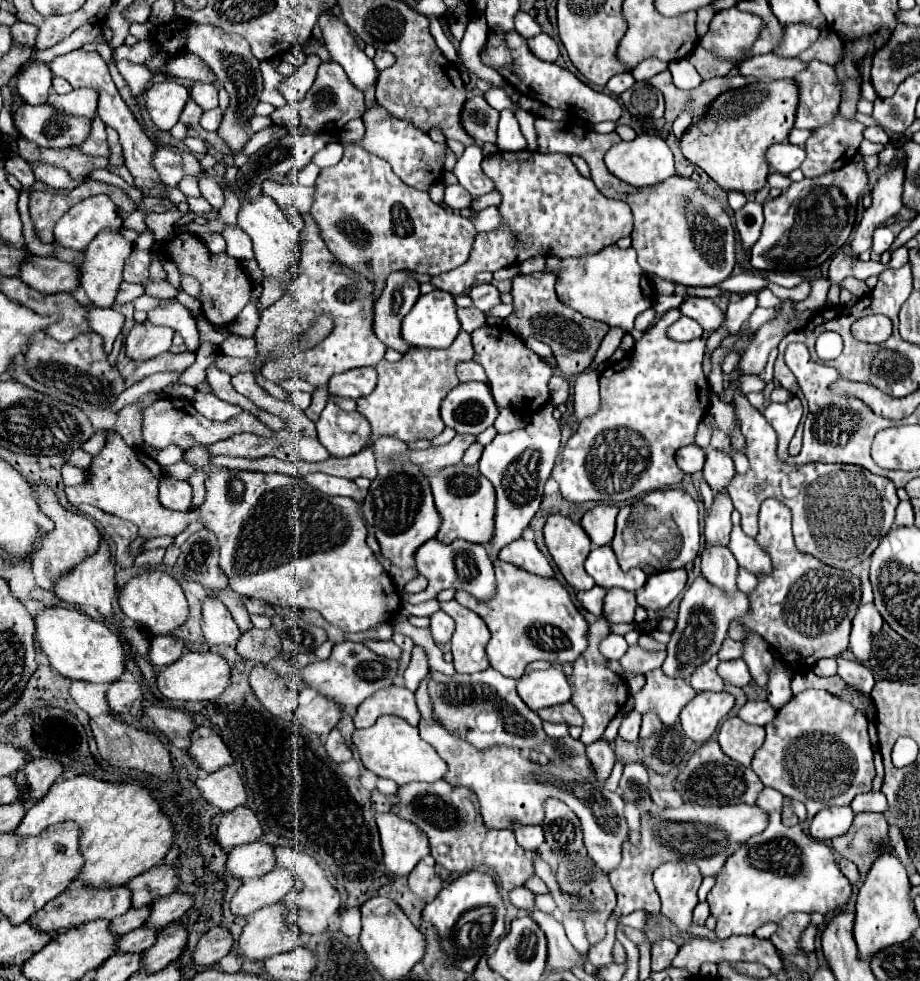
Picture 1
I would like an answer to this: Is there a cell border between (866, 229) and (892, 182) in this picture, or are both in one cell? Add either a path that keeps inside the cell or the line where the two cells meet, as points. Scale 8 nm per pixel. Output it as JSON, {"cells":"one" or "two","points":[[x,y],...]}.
{"cells":"one","points":[[876,218]]}

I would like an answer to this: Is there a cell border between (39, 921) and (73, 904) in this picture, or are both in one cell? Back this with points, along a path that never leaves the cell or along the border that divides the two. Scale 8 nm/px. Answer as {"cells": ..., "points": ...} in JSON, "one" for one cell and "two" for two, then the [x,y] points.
{"cells":"one","points":[[57,917]]}

